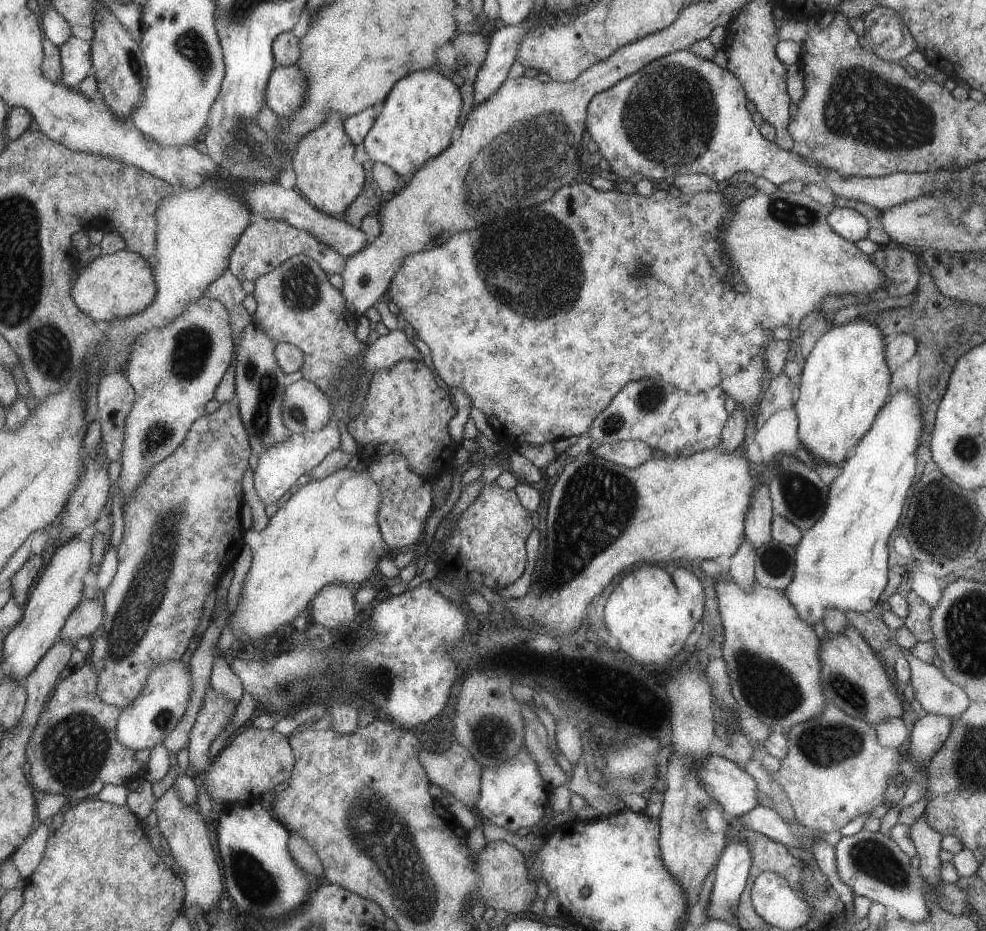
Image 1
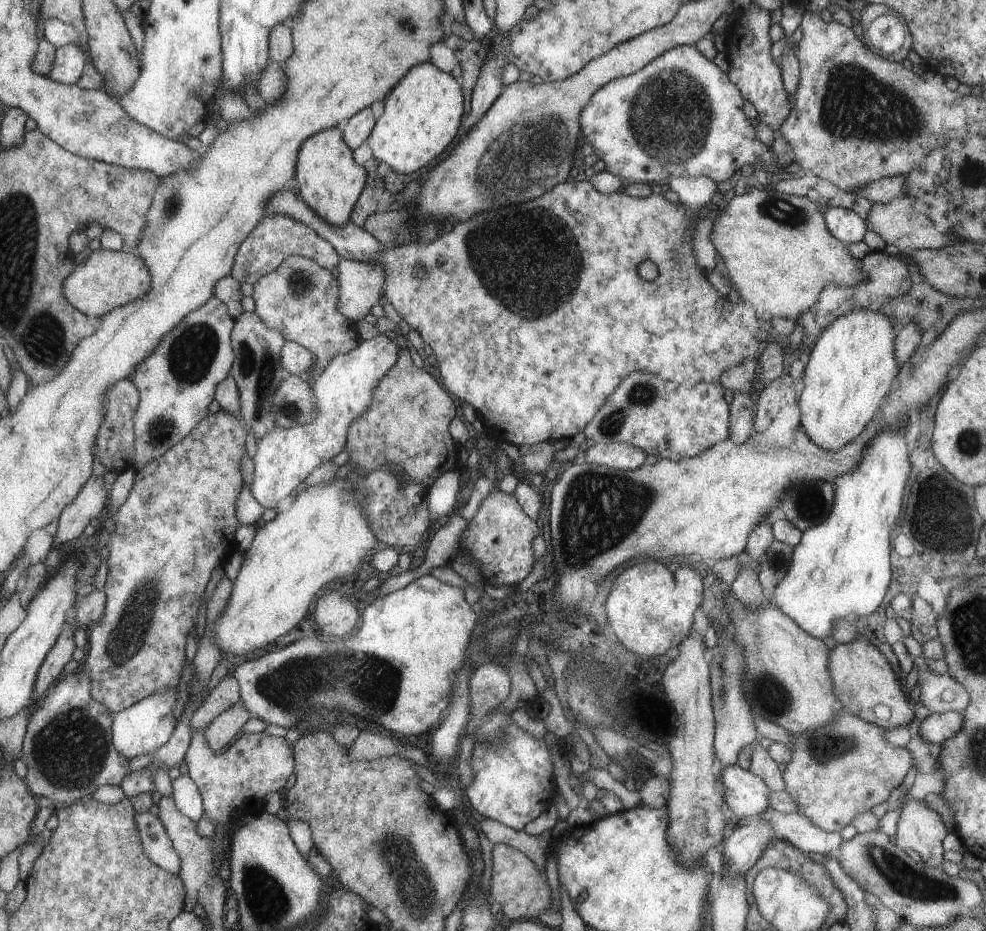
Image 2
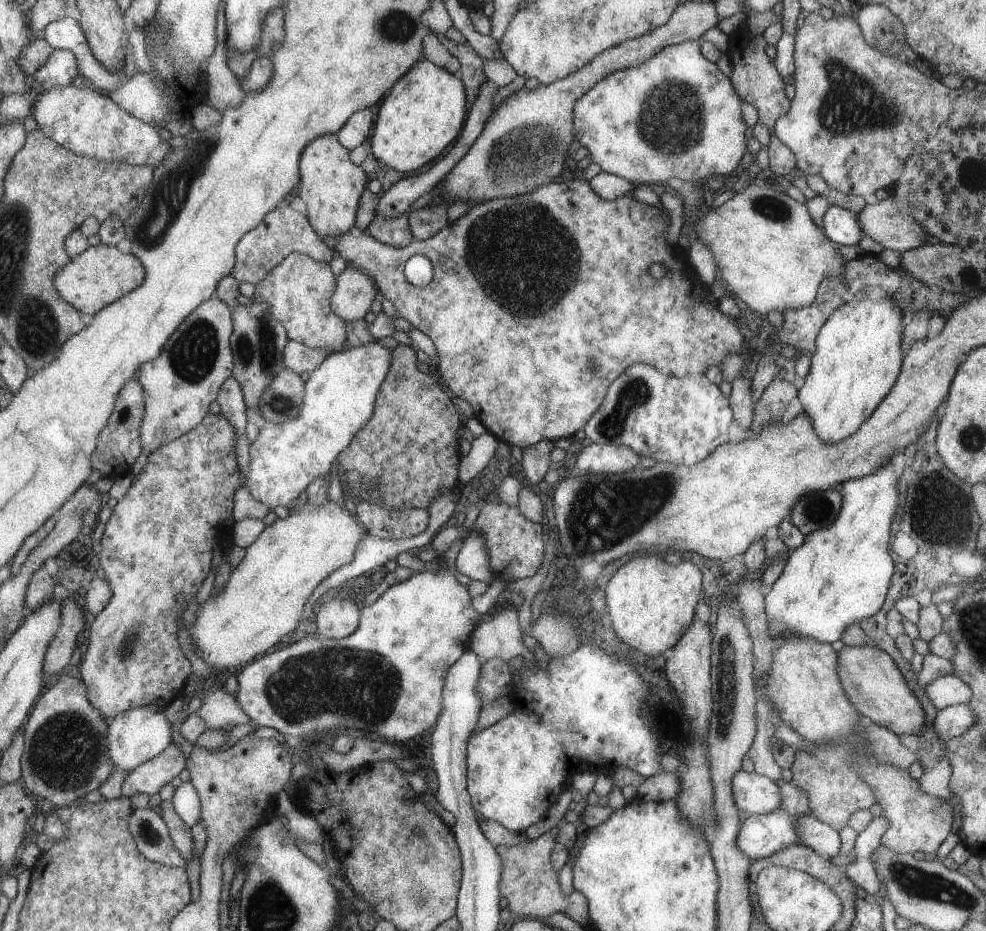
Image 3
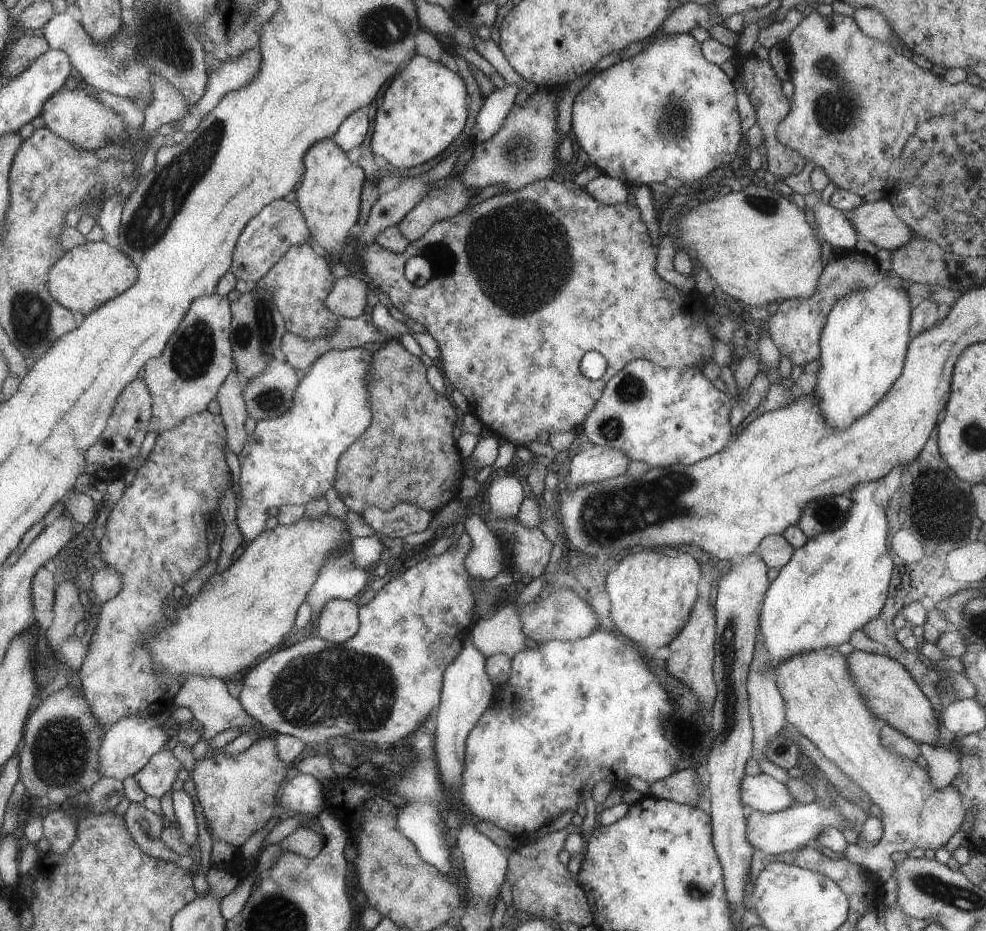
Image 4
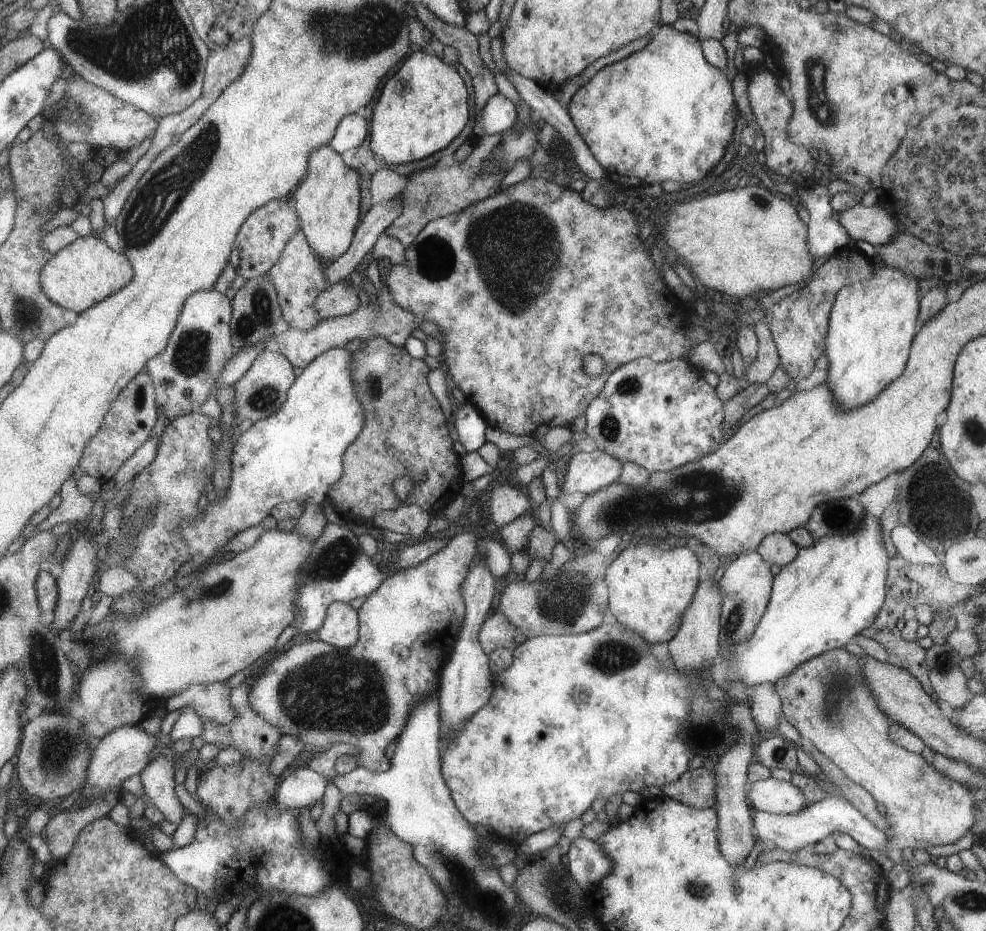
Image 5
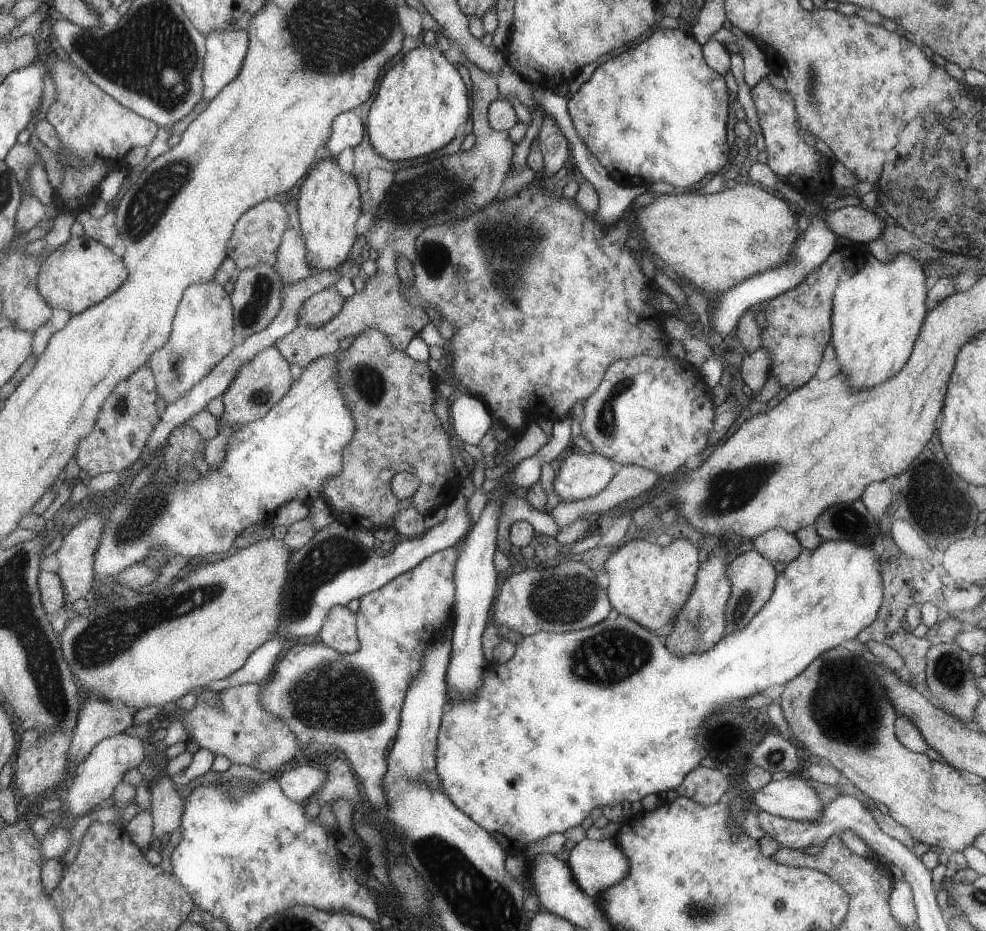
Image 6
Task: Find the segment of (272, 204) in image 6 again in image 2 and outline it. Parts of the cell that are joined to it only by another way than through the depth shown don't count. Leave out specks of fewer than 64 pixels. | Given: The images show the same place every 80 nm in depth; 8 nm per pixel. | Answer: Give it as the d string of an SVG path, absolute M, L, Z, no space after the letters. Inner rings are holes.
M265 214L246 234L244 240L240 242L232 262L230 275L238 283L247 282L247 284L253 285L260 276L274 271L289 255L299 255L313 259L328 271L336 266L340 259L335 249L326 240L317 236L309 225L305 226L280 214Z

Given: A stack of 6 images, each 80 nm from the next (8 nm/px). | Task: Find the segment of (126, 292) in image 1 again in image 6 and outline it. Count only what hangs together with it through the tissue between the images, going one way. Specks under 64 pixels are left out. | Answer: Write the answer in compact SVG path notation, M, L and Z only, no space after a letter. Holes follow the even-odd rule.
M87 236L73 237L45 258L40 268L38 286L45 300L54 309L63 309L72 316L95 306L118 291L129 275L123 256L117 256L105 243Z

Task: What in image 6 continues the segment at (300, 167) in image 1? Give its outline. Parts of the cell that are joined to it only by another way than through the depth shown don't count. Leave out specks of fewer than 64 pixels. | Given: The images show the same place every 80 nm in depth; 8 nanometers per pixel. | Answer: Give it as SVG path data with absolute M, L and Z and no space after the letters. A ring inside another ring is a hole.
M331 154L329 156L320 159L295 190L295 208L299 212L300 231L312 272L334 271L348 257L355 242L353 224L361 214L359 192L353 176L344 173L335 158Z

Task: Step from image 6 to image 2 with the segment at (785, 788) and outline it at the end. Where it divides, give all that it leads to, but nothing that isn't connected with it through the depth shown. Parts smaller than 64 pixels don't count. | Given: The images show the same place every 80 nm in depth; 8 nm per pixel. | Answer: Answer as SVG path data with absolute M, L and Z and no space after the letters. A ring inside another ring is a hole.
M729 765L716 773L724 788L726 812L739 820L757 816L768 806L768 786L749 770L738 765Z

